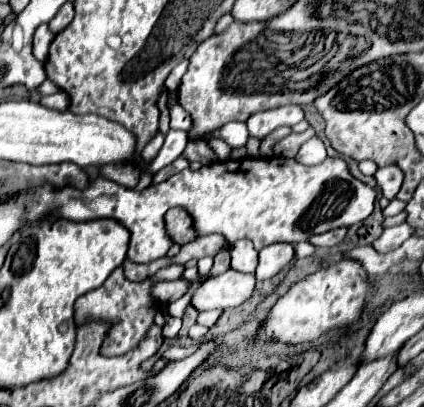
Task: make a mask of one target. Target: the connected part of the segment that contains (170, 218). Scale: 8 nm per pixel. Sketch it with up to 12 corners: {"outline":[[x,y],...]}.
{"outline":[[183,208],[165,216],[167,233],[183,246],[197,238],[191,218]]}

